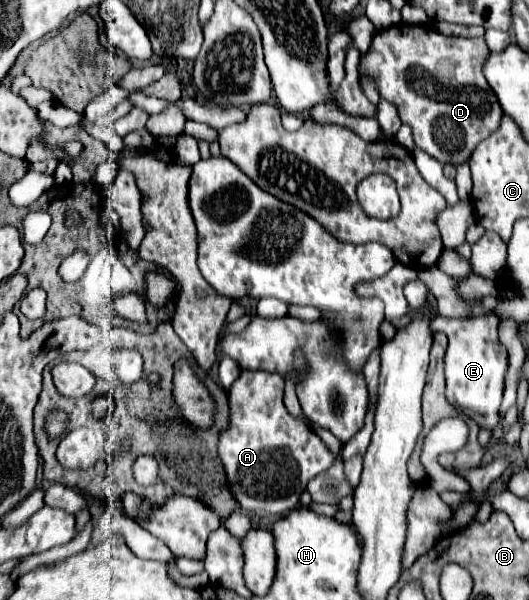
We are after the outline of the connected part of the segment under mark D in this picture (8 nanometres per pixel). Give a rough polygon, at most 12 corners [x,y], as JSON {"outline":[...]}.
{"outline":[[399,23],[361,71],[419,149],[469,159],[497,131],[483,37]]}

